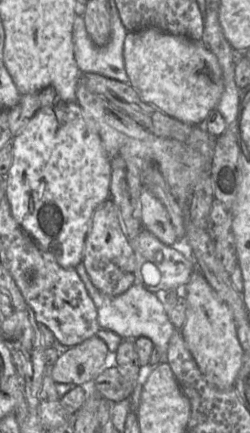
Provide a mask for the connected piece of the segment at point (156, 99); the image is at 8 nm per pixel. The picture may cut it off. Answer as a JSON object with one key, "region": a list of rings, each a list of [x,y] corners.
{"region":[[[142,27],[127,32],[123,59],[129,84],[142,101],[190,125],[201,125],[208,114],[216,109],[224,91],[218,59],[202,41],[194,41],[154,27]]]}

